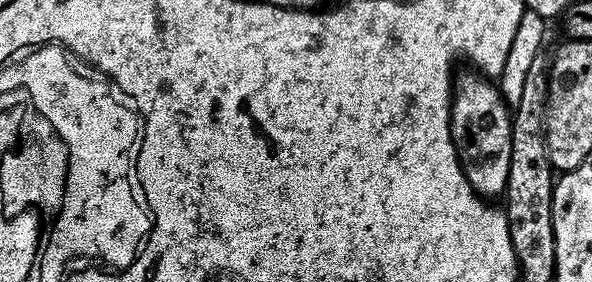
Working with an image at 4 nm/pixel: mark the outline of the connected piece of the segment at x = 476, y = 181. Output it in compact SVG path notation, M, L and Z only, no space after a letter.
M476 71L468 72L472 73L464 73L461 77L459 74L454 81L450 135L470 187L479 197L496 199L503 194L510 175L513 114L489 78Z

